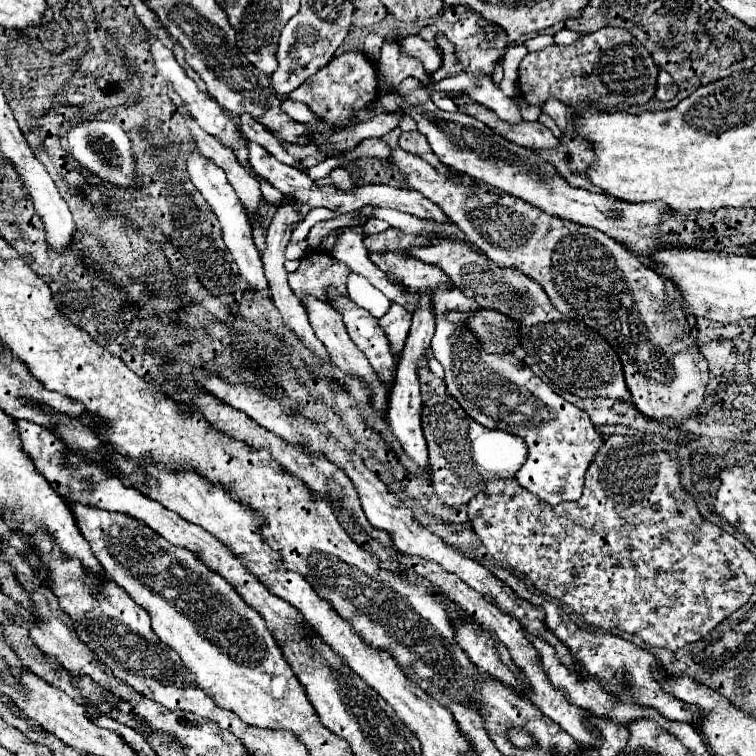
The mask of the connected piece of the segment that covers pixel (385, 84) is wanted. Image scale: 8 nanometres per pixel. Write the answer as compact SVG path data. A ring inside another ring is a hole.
M388 37L382 45L382 53L378 59L378 69L380 69L380 77L378 83L382 89L390 89L392 85L402 83L402 79L406 79L408 75L424 81L428 87L428 73L424 71L424 67L410 55L406 55L398 45L394 37Z

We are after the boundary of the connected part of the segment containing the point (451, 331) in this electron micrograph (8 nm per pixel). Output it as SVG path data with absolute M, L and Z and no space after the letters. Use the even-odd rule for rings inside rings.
M440 287L434 291L432 303L436 307L438 319L436 319L436 333L432 337L432 353L442 363L446 373L446 387L448 393L468 411L468 415L478 421L480 425L488 429L504 429L508 433L520 435L528 445L528 461L518 469L516 481L534 493L538 499L542 499L548 505L558 505L562 501L578 501L584 487L584 473L590 467L598 447L602 447L604 439L594 429L594 423L590 421L588 413L580 407L568 403L560 395L556 395L538 375L532 373L530 367L526 367L522 361L518 361L512 353L506 355L488 355L484 353L474 337L460 325L452 325L444 319L444 311L476 311L478 305L462 295L458 287Z

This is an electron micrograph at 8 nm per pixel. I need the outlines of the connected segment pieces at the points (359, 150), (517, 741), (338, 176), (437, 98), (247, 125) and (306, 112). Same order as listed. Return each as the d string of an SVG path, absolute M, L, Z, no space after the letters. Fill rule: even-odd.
M364 139L360 145L356 146L354 151L345 155L344 161L352 161L360 157L386 159L388 155L390 155L390 149L386 147L386 143L382 143L380 139Z
M512 729L510 731L510 741L516 745L516 747L530 747L534 741L532 741L532 737L528 735L528 733L524 733L524 731L520 731L520 729Z
M334 167L330 171L330 177L332 177L332 185L338 187L340 191L350 191L350 187L356 187L356 179L352 177L350 173L350 167Z
M434 91L432 97L434 97L434 103L436 103L440 109L444 109L444 111L458 111L458 105L450 99L448 93L444 93L444 91Z
M240 115L240 131L242 131L242 135L244 135L246 139L250 139L250 141L262 145L262 147L264 147L270 155L274 155L280 163L298 167L300 159L288 155L286 149L278 143L278 139L276 139L270 131L266 131L252 115Z
M282 99L282 111L284 109L288 111L288 115L294 121L302 121L302 123L314 123L314 121L318 121L318 117L304 103L296 103L296 101L290 101L290 99Z

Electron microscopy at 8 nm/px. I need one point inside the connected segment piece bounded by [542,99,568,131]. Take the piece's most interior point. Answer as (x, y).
(553, 107)

